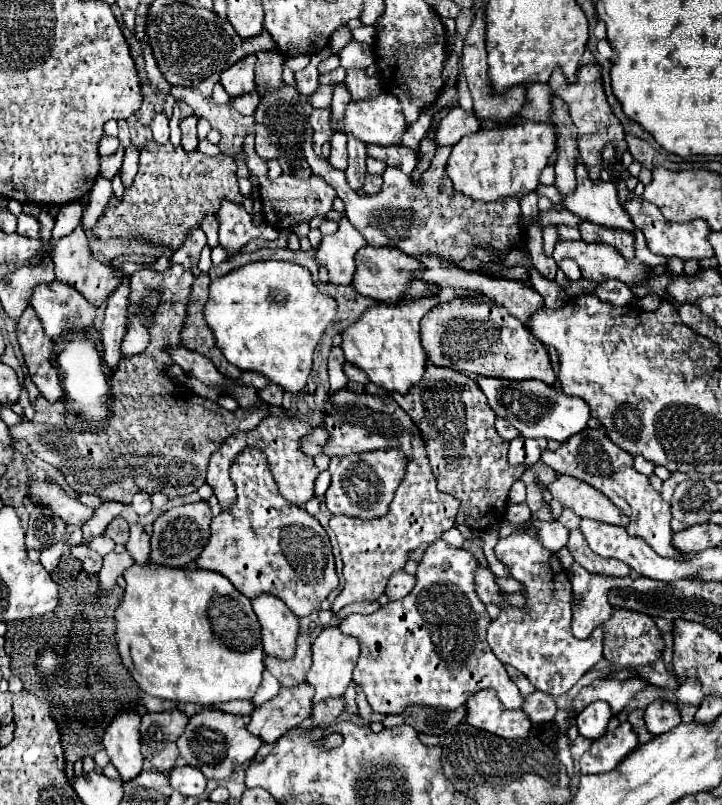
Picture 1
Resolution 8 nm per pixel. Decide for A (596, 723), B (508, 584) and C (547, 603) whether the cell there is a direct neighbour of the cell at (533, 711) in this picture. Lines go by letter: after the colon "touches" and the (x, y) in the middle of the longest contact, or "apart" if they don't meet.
A: apart
B: apart
C: touches (546, 693)

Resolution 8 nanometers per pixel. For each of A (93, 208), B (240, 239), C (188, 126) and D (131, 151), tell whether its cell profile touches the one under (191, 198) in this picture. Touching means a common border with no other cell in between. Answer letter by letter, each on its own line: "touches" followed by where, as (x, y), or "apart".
A: touches (101, 213)
B: touches (229, 202)
C: touches (187, 150)
D: touches (136, 170)

